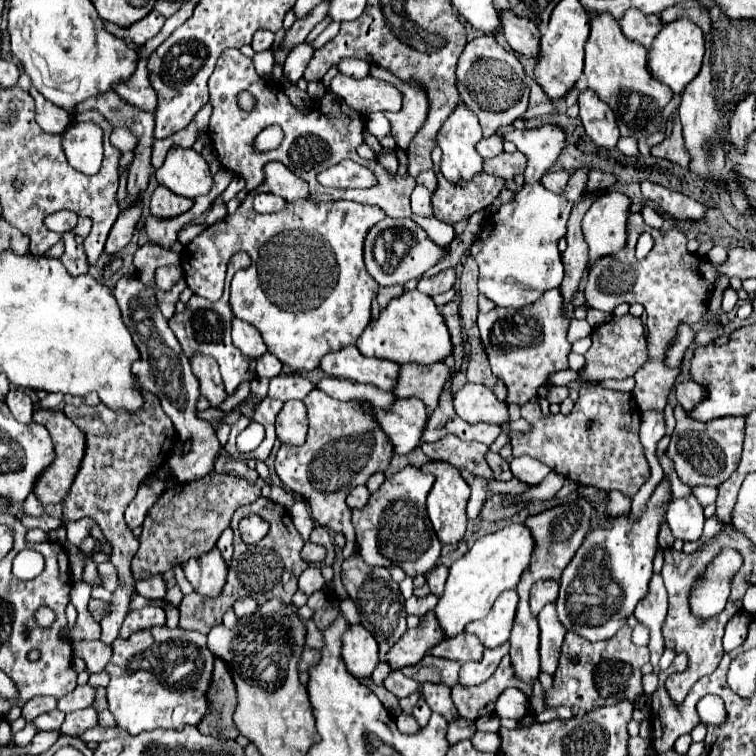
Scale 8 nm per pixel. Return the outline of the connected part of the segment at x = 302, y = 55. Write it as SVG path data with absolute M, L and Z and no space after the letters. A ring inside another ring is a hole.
M312 43L296 45L296 47L288 53L288 57L286 57L284 75L286 75L292 83L296 83L296 81L302 77L304 69L306 69L306 65L310 63L312 57L314 57L314 47L312 47Z

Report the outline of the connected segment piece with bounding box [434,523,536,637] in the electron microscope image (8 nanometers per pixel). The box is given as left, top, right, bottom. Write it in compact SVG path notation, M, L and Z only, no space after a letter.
M510 523L496 533L480 537L464 557L456 559L450 565L444 595L434 609L446 637L454 637L456 633L464 631L470 621L486 617L496 597L502 591L514 589L518 585L522 573L530 569L534 547L536 541L532 537L532 531L524 523Z

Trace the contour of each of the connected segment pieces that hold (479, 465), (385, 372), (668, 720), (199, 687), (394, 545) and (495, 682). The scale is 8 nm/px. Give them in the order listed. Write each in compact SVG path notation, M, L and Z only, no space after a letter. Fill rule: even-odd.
M446 435L436 443L422 443L422 451L432 461L446 461L458 469L466 469L468 473L494 481L494 473L486 463L488 447L482 443L466 443L458 435Z
M346 347L338 353L328 353L318 365L330 377L342 377L356 383L368 383L382 391L394 391L400 365L384 359L366 359L356 347Z
M676 655L674 657L674 663L666 669L666 671L660 671L660 689L654 693L652 697L652 747L656 753L666 753L666 751L672 751L676 739L682 735L682 733L690 733L694 729L694 725L698 725L698 719L692 719L692 711L674 711L674 703L670 701L670 697L664 697L666 695L666 689L664 689L664 679L668 679L672 673L678 673L686 669L686 655Z
M162 625L144 629L142 633L132 633L128 639L118 637L112 643L112 649L114 655L106 665L106 671L110 673L106 689L108 707L118 727L126 729L130 735L138 735L140 731L152 731L156 727L182 729L184 725L198 725L200 717L208 709L206 689L214 665L214 655L206 647L206 635ZM176 667L188 667L188 671L196 667L198 679L194 685L178 687L178 683L170 677Z
M406 467L388 477L382 487L370 495L362 509L352 509L352 525L356 529L356 543L362 559L376 567L400 567L408 577L426 575L438 565L442 543L426 513L426 497L434 477L422 475L414 467Z
M508 655L500 661L498 669L494 671L494 675L488 681L474 685L474 687L462 687L462 685L452 687L452 701L454 701L460 717L474 721L482 715L494 713L494 701L498 699L498 693L502 693L502 689L506 689L506 687L518 687L518 689L526 691L526 697L530 697L530 693L532 693L532 687L514 679Z

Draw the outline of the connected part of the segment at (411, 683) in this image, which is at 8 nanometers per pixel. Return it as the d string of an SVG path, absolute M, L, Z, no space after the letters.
M394 671L386 681L384 681L386 689L392 691L398 699L402 697L408 697L410 693L420 693L420 683L406 677L402 671Z

